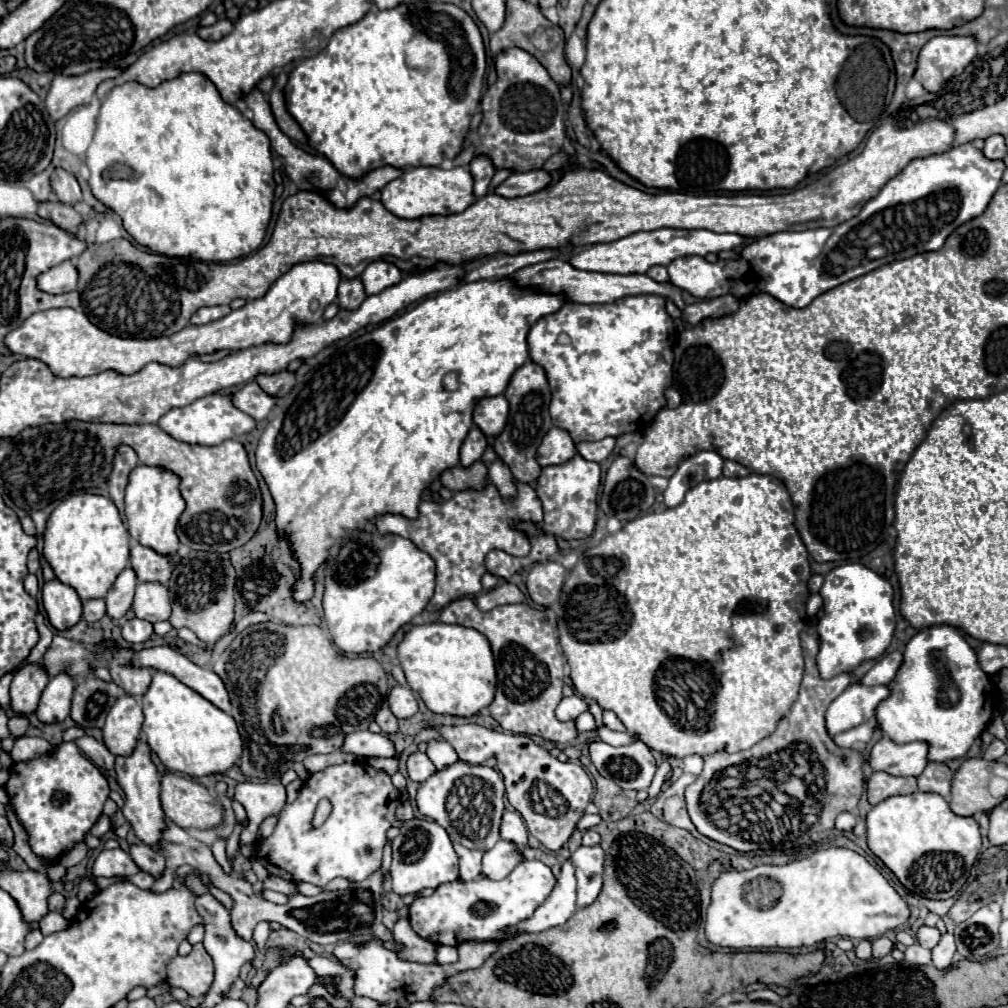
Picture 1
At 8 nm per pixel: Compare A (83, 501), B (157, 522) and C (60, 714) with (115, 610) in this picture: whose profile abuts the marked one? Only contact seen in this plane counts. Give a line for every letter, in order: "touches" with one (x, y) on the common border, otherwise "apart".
A: touches (114, 582)
B: apart
C: apart

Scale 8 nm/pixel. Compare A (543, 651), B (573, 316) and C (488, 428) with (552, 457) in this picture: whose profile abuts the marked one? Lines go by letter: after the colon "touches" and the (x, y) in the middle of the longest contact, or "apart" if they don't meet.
A: apart
B: touches (566, 432)
C: apart

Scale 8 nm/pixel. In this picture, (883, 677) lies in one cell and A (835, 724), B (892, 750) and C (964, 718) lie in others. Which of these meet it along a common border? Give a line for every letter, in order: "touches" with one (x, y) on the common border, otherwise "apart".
A: touches (872, 685)
B: apart
C: touches (897, 669)

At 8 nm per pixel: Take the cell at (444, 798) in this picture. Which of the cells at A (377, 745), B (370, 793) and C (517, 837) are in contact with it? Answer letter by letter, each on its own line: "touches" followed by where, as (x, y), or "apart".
A: apart
B: apart
C: touches (500, 823)

